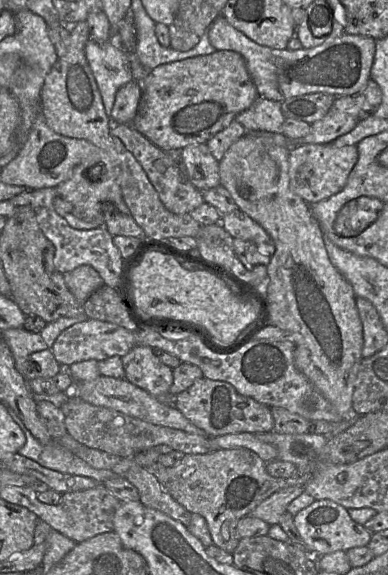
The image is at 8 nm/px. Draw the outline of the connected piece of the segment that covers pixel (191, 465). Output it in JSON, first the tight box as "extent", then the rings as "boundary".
{"extent":[148,448,311,554],"boundary":[[[247,448],[187,454],[174,466],[165,467],[156,462],[148,470],[179,504],[206,520],[213,544],[231,554],[240,541],[236,526],[241,518],[250,514],[273,493],[291,486],[305,486],[311,478],[308,471],[299,469],[288,478],[273,477],[266,471],[266,462]]]}

